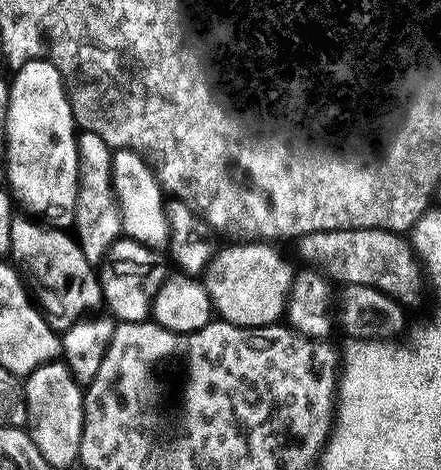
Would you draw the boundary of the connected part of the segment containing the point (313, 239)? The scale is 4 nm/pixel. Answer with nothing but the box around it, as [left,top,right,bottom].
[297,228,424,302]

